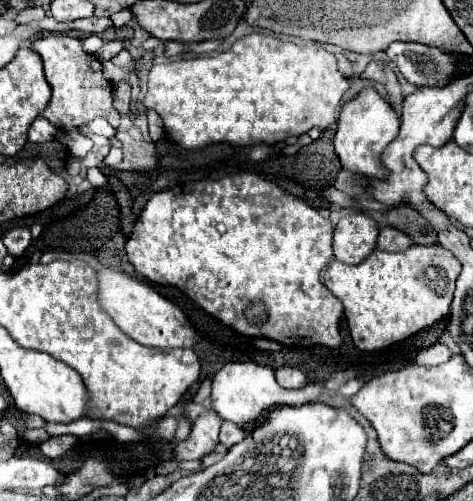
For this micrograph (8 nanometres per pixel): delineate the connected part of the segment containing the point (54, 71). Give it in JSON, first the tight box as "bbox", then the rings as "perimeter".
{"bbox":[31,33,119,129],"perimeter":[[[59,33],[31,41],[31,49],[41,55],[45,77],[53,89],[51,103],[43,111],[47,121],[61,129],[75,129],[95,117],[107,117],[115,129],[119,127],[119,113],[113,107],[113,87],[101,75],[101,61],[83,49],[81,39]]]}

